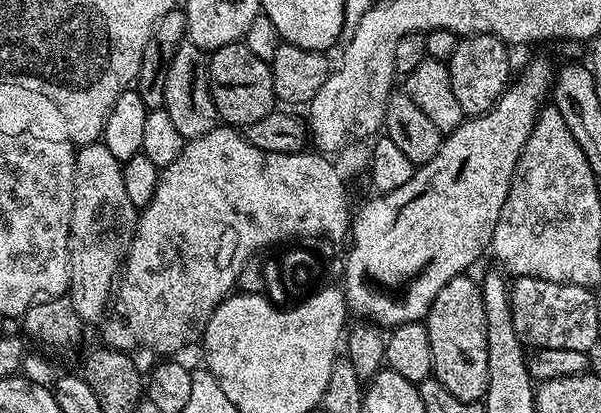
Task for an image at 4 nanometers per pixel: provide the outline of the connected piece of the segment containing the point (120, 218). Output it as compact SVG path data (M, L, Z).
M101 141L84 144L77 151L77 185L73 190L73 216L69 226L71 274L67 295L73 300L82 321L100 320L106 314L105 306L108 303L110 306L115 280L129 251L133 231L137 228L139 209L127 197L122 164L122 160L111 157L111 149L107 149Z

